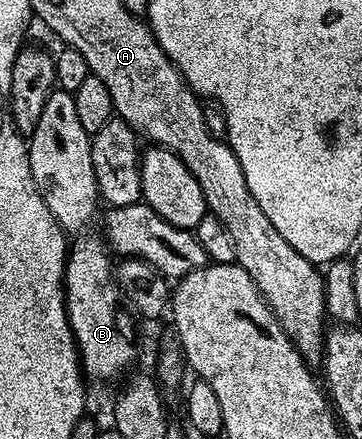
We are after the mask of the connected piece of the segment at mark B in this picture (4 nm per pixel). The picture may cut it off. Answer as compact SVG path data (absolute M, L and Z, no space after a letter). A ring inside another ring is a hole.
M55 89L50 92L44 105L44 113L40 113L40 125L36 125L34 132L28 136L28 150L32 177L36 181L40 197L44 197L48 209L54 214L54 220L62 226L67 236L73 237L66 256L66 316L70 318L70 328L74 334L74 341L78 344L82 370L89 378L91 375L94 379L114 379L133 365L138 351L134 348L134 323L130 320L129 313L122 308L124 296L118 290L116 263L112 258L112 252L101 234L93 235L90 231L82 231L85 227L93 225L94 214L98 211L98 203L100 204L96 169L92 169L91 138L84 125L80 125L79 119L76 118L73 94Z

